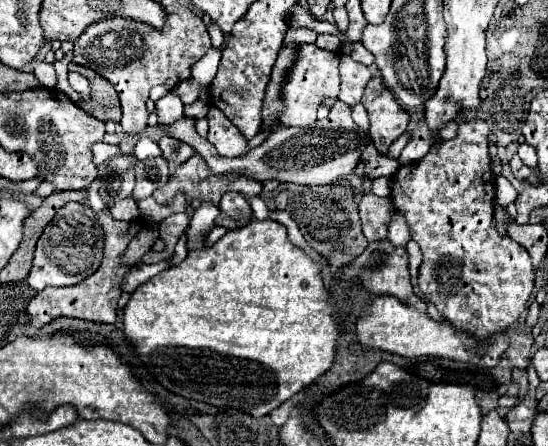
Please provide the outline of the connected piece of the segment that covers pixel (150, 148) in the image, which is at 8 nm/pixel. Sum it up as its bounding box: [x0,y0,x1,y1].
[133,137,160,160]

